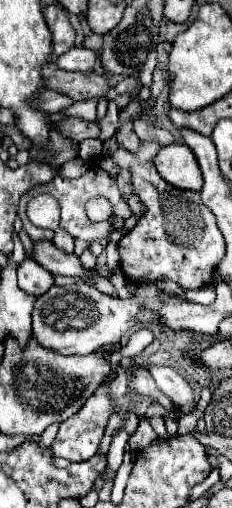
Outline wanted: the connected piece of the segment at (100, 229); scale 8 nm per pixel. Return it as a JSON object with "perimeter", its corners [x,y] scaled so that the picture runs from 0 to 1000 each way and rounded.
{"perimeter":[[[397,325],[397,333],[388,333],[371,344],[336,348],[336,352],[319,352],[319,356],[302,356],[302,352],[284,352],[284,348],[233,348],[216,360],[147,368],[138,376],[121,376],[121,380],[86,392],[78,427],[95,431],[103,455],[129,463],[138,474],[190,474],[190,470],[216,474],[216,470],[233,467],[233,455],[216,455],[216,451],[172,451],[172,447],[138,443],[138,439],[121,435],[121,427],[112,427],[112,400],[121,400],[147,384],[172,384],[172,380],[207,380],[207,384],[224,384],[224,388],[250,392],[250,400],[259,400],[259,407],[267,407],[267,451],[293,455],[319,470],[353,470],[353,474],[379,474],[379,478],[397,478],[397,474],[448,474],[448,470],[466,467],[466,459],[483,459],[474,435],[405,439],[405,435],[379,431],[379,423],[371,423],[371,396],[379,396],[379,392],[397,392],[397,388],[457,388],[457,392],[474,392],[474,400],[483,400],[483,407],[491,407],[491,423],[534,427],[534,431],[569,423],[552,400],[517,388],[509,364],[474,352],[474,344],[466,344],[448,333],[431,333],[422,325]]]}

